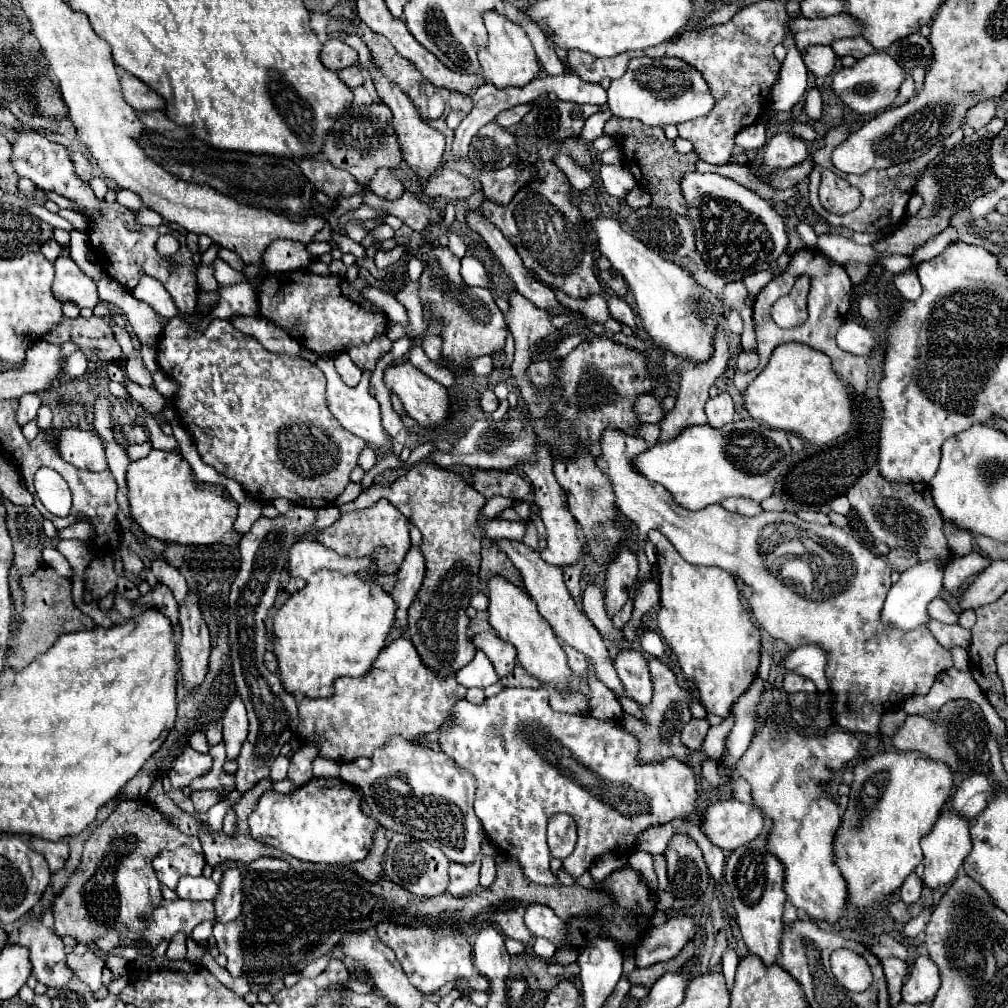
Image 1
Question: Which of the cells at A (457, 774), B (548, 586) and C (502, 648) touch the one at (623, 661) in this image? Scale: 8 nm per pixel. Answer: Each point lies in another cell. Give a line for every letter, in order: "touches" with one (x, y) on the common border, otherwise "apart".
A: apart
B: touches (619, 678)
C: apart

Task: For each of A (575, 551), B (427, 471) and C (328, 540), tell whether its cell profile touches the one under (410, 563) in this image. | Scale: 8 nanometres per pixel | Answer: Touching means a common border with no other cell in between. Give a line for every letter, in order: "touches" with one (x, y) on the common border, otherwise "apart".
A: apart
B: touches (419, 588)
C: touches (403, 559)

